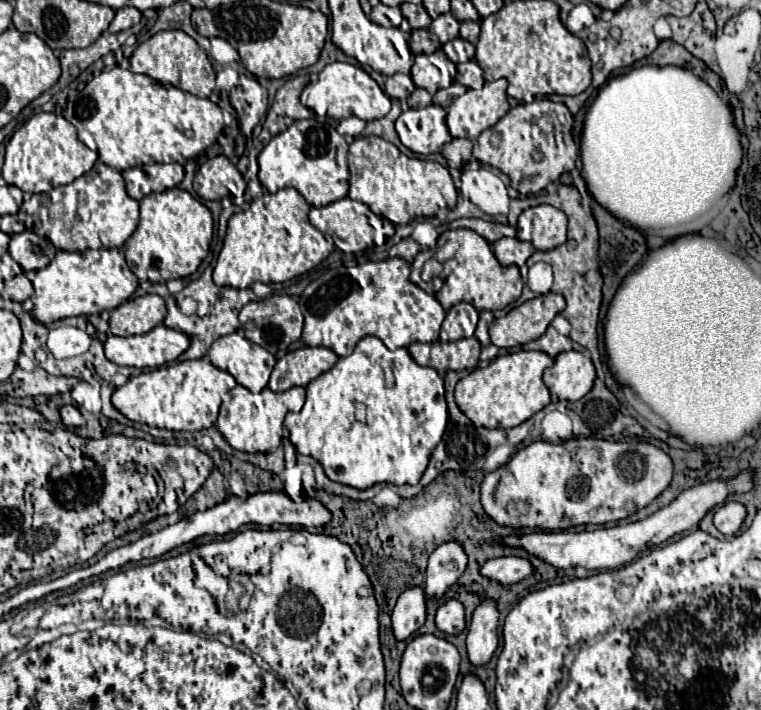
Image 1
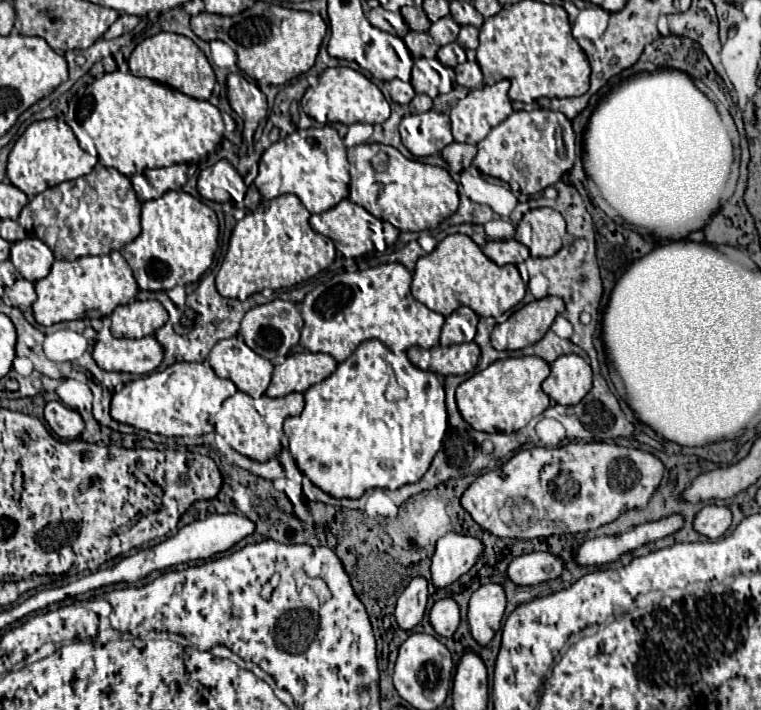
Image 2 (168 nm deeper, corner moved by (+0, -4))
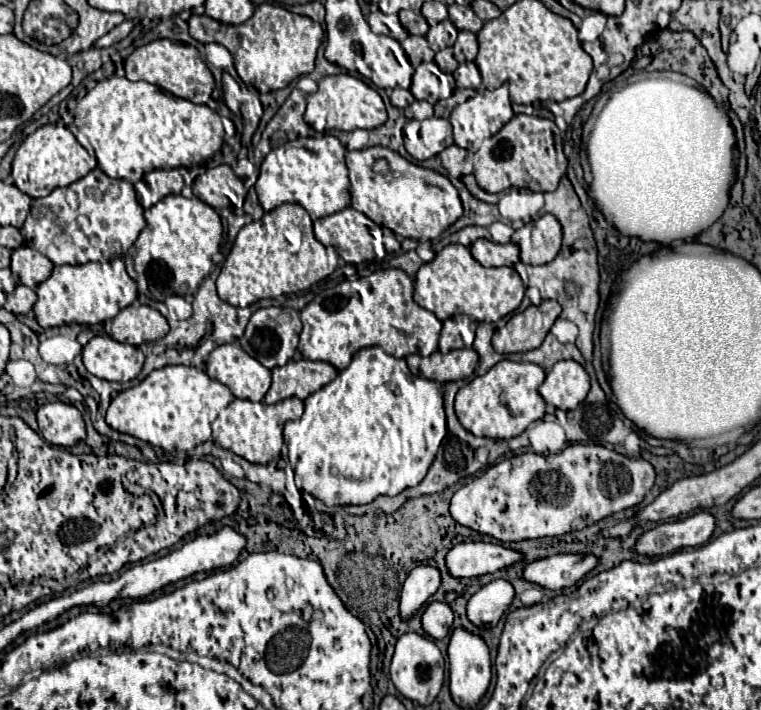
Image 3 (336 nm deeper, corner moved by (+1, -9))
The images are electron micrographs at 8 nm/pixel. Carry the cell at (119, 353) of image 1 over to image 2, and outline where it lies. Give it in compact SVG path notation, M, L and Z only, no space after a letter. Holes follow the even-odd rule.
M149 335L143 339L113 339L109 345L103 341L95 343L93 359L105 371L121 373L151 373L161 365L165 349Z

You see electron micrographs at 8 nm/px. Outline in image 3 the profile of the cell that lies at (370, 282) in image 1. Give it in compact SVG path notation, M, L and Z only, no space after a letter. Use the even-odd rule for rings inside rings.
M380 270L354 282L342 282L320 292L302 312L302 332L298 350L308 360L332 364L344 370L354 352L368 346L382 346L390 356L406 358L410 354L430 356L438 350L442 322L414 300L414 282L404 270Z

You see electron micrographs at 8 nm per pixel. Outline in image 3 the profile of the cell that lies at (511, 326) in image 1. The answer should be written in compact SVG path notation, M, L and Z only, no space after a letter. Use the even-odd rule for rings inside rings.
M544 300L540 306L528 306L524 312L514 314L506 326L494 332L492 346L500 354L538 348L558 316L560 304L556 300Z

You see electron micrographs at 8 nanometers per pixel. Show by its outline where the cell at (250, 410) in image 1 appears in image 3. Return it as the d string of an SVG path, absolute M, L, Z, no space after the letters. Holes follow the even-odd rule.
M286 398L278 404L266 402L250 402L250 400L234 400L228 408L220 412L220 416L212 422L212 438L218 446L246 458L254 464L268 464L270 460L280 456L282 450L282 428L288 420L298 420L304 412L304 402L298 398Z

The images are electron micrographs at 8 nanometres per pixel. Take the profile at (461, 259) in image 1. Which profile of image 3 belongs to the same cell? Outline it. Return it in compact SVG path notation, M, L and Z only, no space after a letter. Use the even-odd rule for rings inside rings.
M450 244L442 252L438 252L432 262L422 264L416 274L414 288L414 302L434 312L438 320L446 320L448 316L462 312L476 322L502 320L520 306L526 291L514 268L484 268L462 244Z

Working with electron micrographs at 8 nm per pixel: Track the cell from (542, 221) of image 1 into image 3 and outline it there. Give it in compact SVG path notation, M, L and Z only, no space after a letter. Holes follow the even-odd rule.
M544 214L524 228L514 231L512 242L520 246L520 260L524 264L548 264L560 252L562 226L552 214Z

